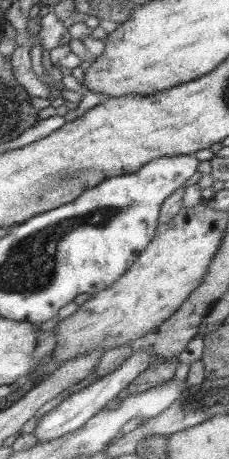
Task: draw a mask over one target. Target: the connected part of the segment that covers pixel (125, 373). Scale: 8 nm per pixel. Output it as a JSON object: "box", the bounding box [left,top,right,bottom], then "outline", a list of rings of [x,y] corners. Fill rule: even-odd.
{"box":[33,348,153,443],"outline":[[[146,348],[146,351],[134,351],[128,359],[125,359],[117,368],[114,368],[110,373],[103,375],[100,378],[96,378],[87,387],[78,390],[76,393],[72,393],[64,398],[58,405],[53,407],[47,413],[37,418],[36,427],[33,434],[36,436],[37,443],[47,442],[65,433],[78,429],[81,425],[84,425],[88,419],[93,415],[96,415],[101,409],[106,407],[106,403],[110,403],[112,399],[115,399],[119,391],[127,389],[127,385],[144,369],[147,368],[147,364],[150,361],[150,357],[153,357],[152,350]]]}

